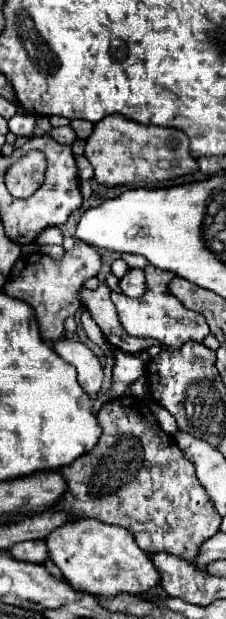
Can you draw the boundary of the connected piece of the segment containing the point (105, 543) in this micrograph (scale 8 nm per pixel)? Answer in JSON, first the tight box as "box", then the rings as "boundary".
{"box":[46,518,160,598],"boundary":[[[82,518],[54,530],[46,538],[50,560],[62,570],[62,576],[76,590],[84,590],[94,596],[112,598],[116,594],[146,594],[160,584],[160,572],[150,562],[150,556],[140,550],[128,530],[110,526],[94,518]]]}

